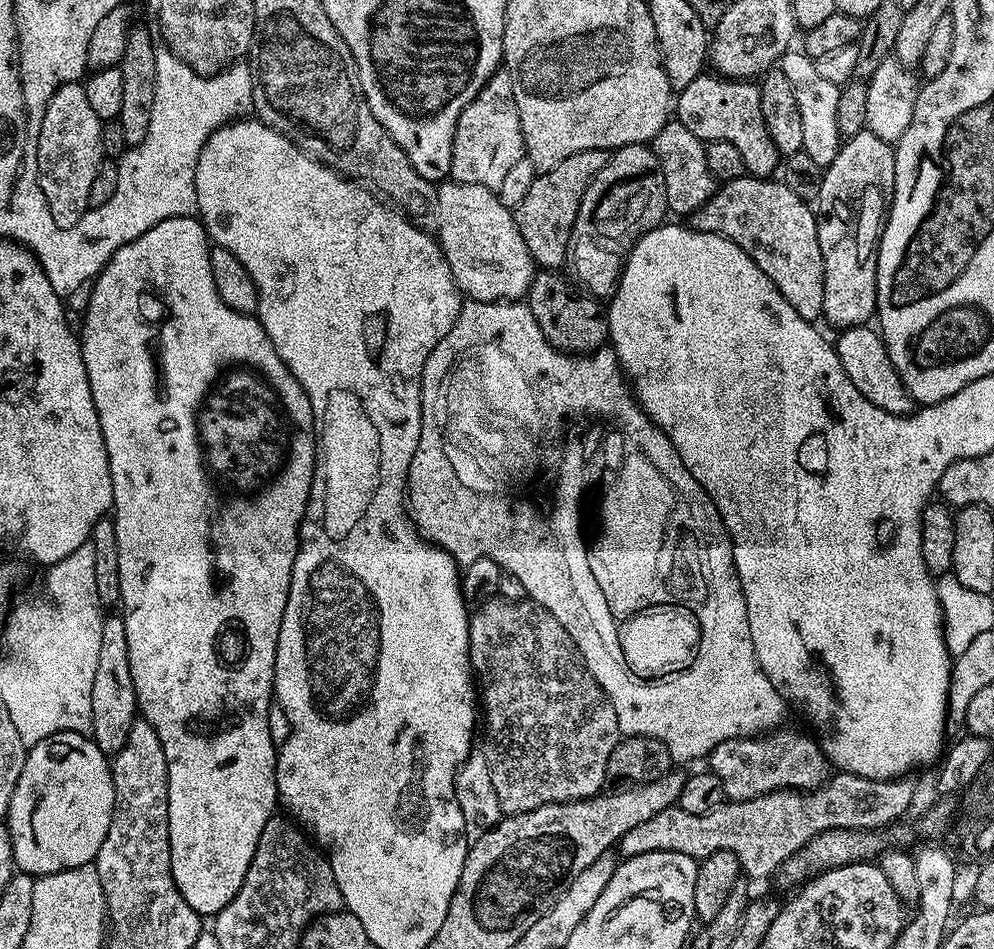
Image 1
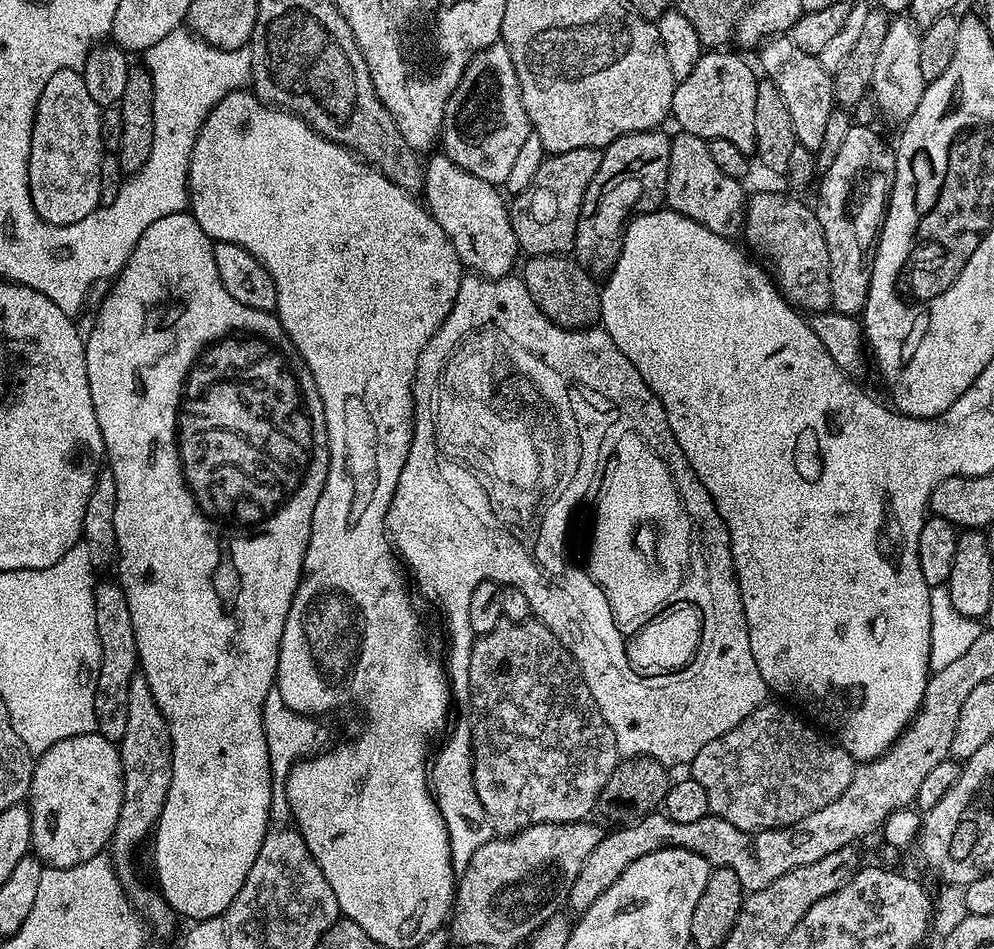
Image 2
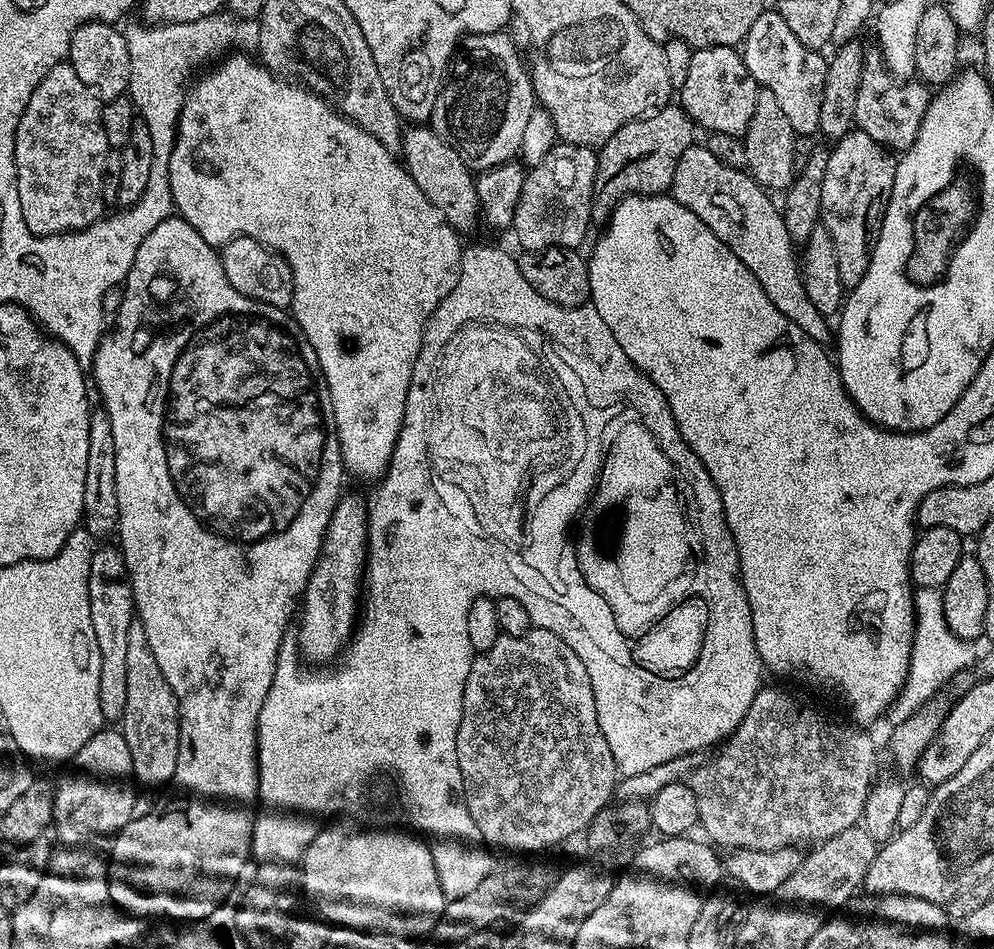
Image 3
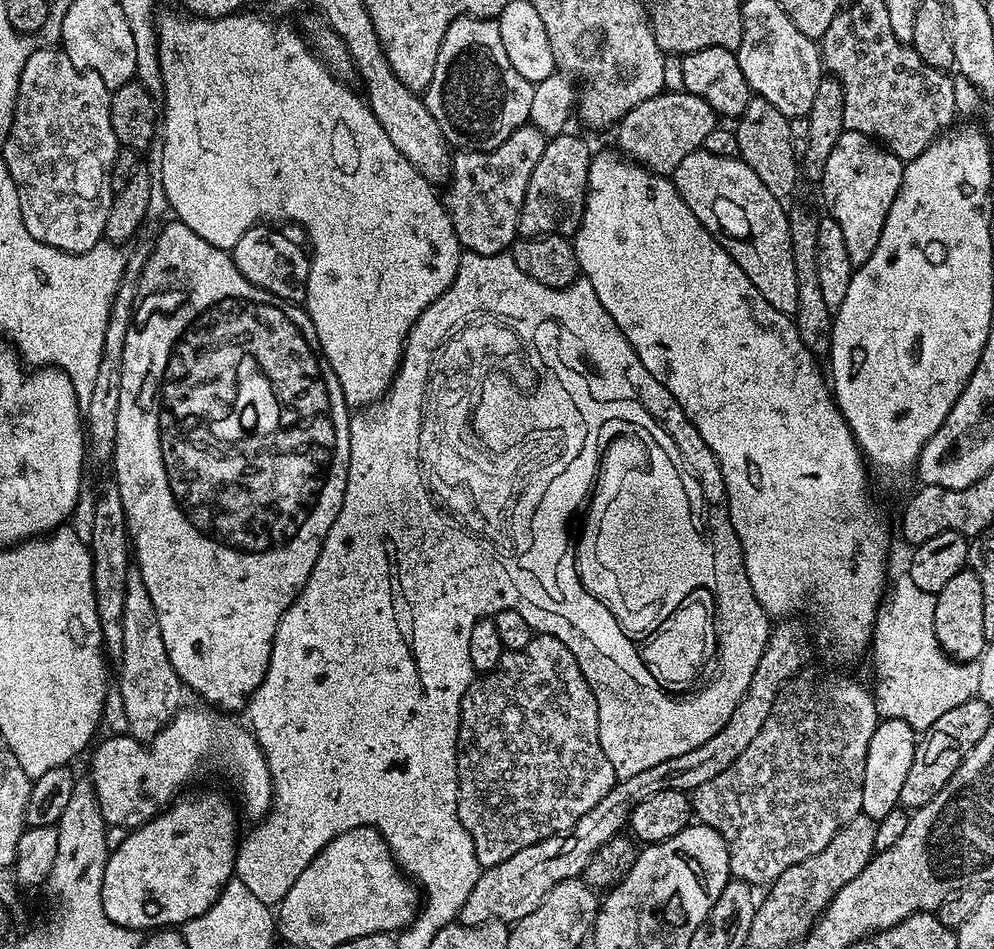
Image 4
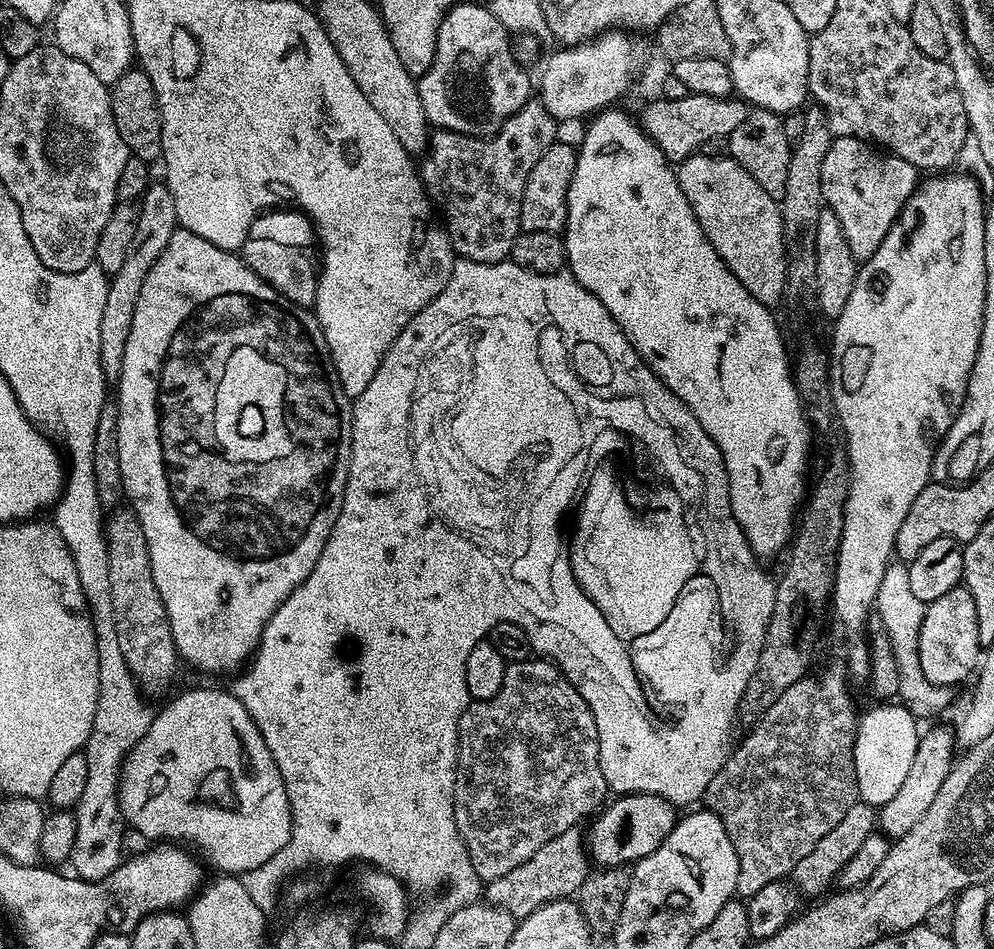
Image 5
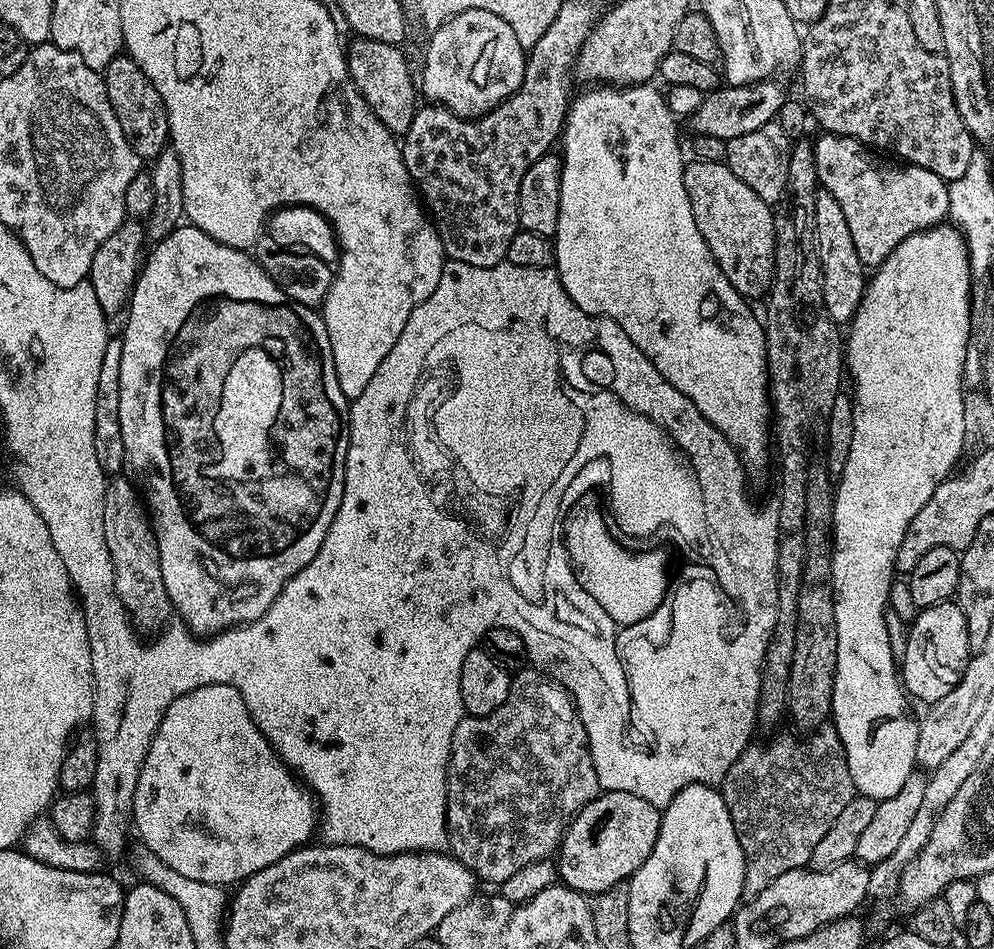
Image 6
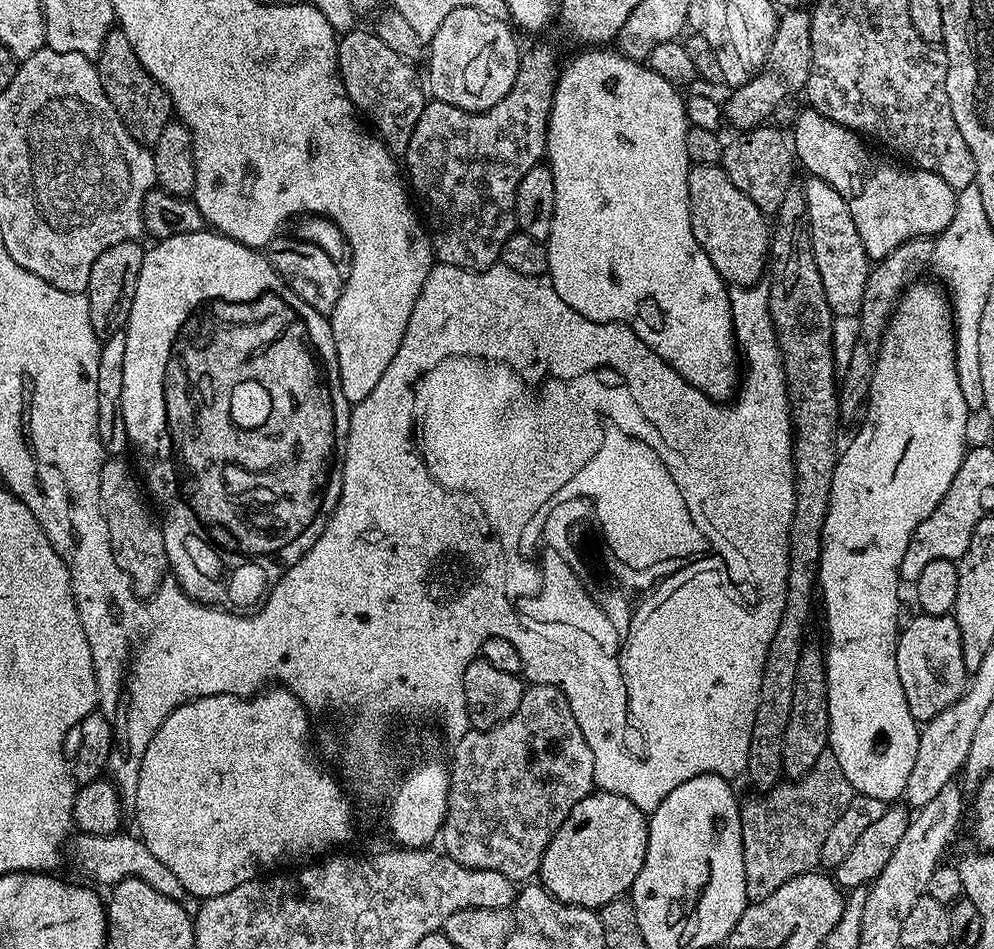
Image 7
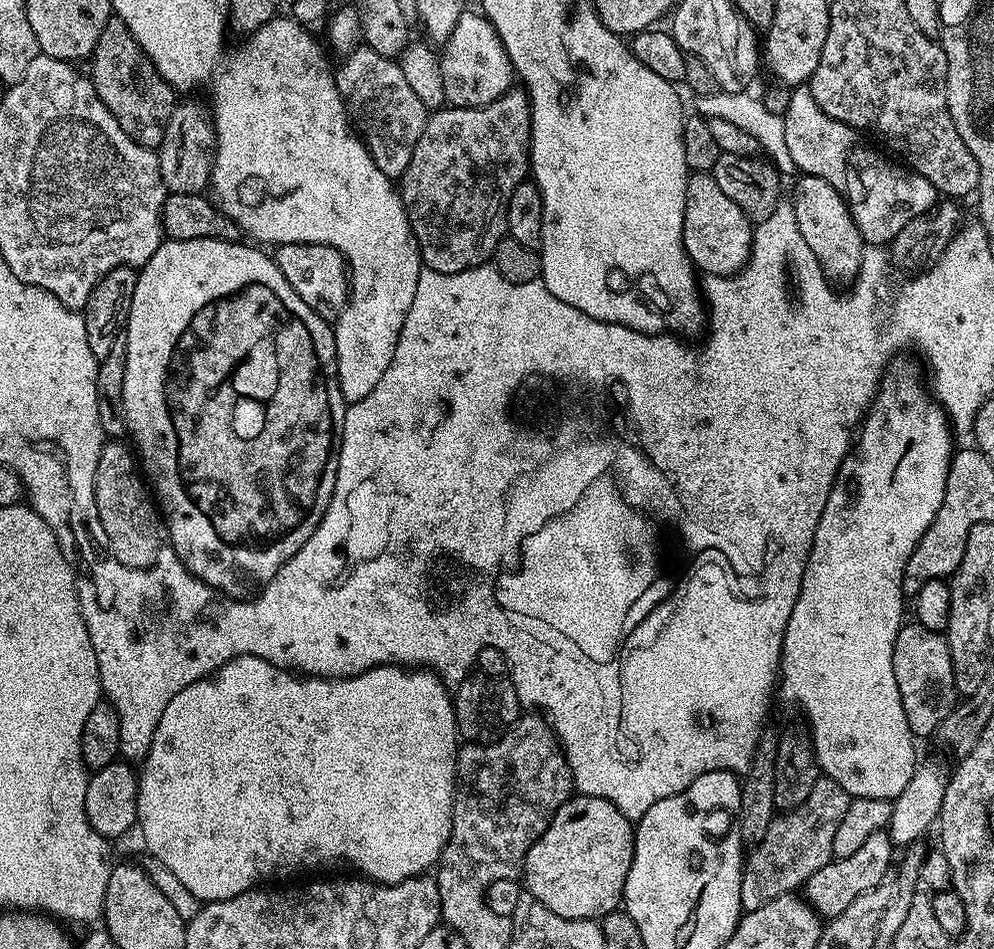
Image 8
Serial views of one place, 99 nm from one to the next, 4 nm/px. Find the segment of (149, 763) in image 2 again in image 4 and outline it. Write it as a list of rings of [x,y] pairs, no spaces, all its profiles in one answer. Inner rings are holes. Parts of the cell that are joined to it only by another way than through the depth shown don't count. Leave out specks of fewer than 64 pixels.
[[[135,570],[129,571],[126,578],[126,606],[122,609],[122,658],[118,662],[118,668],[120,668],[118,690],[122,694],[122,704],[126,706],[127,735],[141,742],[150,741],[180,711],[185,703],[186,689],[178,678],[174,666],[170,666],[170,654],[166,654],[166,646],[162,643],[162,630],[158,627],[158,614],[154,614],[150,594],[146,591],[140,573]]]

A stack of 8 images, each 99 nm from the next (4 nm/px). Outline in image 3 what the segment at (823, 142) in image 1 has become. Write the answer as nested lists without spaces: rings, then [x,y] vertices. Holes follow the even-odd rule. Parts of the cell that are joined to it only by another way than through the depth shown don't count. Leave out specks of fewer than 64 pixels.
[[[766,10],[750,26],[750,34],[743,42],[742,55],[746,62],[746,70],[756,79],[760,88],[768,88],[774,98],[778,98],[778,106],[782,106],[782,111],[786,113],[786,118],[790,118],[790,126],[796,131],[797,136],[812,136],[819,129],[818,113],[822,110],[822,86],[826,82],[826,70],[828,60],[825,59],[817,49],[802,46],[798,38],[790,31],[790,26],[786,26],[786,18],[780,16],[779,11]]]

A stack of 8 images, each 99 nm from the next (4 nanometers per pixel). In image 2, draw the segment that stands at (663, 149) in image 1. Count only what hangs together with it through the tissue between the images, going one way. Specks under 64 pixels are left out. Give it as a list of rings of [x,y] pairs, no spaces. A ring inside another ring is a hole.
[[[677,131],[675,135],[671,137],[670,170],[664,195],[667,207],[714,230],[714,234],[739,237],[744,227],[745,185],[730,178],[730,174],[722,174],[722,170],[718,170],[714,158],[710,158],[707,140],[689,132]]]

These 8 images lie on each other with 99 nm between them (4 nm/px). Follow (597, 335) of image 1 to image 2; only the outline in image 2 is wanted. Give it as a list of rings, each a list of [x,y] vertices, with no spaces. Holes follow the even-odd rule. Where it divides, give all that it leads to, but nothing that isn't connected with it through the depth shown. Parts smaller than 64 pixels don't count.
[[[542,254],[525,259],[522,279],[530,298],[554,322],[563,328],[587,328],[600,320],[600,288],[597,277],[587,272],[568,254]]]

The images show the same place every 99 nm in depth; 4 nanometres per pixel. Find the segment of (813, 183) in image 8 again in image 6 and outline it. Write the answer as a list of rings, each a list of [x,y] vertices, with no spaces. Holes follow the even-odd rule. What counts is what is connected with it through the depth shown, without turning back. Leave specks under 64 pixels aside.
[[[821,190],[816,194],[814,207],[816,249],[822,270],[822,298],[826,302],[826,314],[830,314],[830,318],[837,326],[844,326],[854,318],[864,297],[866,269],[858,258],[858,250],[850,238],[850,226],[842,215],[842,206],[838,206],[838,198]]]

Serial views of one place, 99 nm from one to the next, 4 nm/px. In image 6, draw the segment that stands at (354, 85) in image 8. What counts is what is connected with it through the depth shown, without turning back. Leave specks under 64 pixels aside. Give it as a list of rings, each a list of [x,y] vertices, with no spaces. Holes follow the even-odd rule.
[[[355,37],[353,41],[346,48],[351,80],[382,124],[390,129],[393,135],[402,136],[409,129],[418,107],[418,90],[416,92],[414,88],[406,58],[401,52],[403,49],[395,44],[364,37]]]

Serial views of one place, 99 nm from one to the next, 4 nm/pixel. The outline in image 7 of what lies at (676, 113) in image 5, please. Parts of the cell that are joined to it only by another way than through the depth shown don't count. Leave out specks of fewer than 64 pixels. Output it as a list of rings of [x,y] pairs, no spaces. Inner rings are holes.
[[[790,8],[779,13],[774,42],[770,46],[766,62],[745,84],[739,84],[731,89],[727,93],[728,101],[726,99],[723,101],[722,111],[729,125],[732,123],[736,130],[747,130],[763,125],[771,117],[778,102],[805,91],[812,61],[811,25],[812,17],[805,9]]]

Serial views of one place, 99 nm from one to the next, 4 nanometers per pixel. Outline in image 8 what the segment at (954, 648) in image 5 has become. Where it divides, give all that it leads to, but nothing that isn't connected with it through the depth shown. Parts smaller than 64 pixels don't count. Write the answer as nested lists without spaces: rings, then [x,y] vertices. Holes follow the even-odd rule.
[[[915,622],[905,623],[894,642],[894,682],[898,682],[898,690],[902,694],[902,710],[906,710],[906,722],[910,722],[913,737],[936,734],[941,722],[958,704],[954,666],[947,635],[928,630],[926,626]]]

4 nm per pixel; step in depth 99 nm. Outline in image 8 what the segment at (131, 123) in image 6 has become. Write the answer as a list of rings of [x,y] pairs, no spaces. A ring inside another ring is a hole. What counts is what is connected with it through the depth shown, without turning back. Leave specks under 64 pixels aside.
[[[115,18],[106,22],[102,34],[98,34],[98,42],[90,57],[91,64],[91,82],[96,88],[98,98],[102,98],[106,110],[110,110],[110,114],[114,114],[118,126],[122,126],[122,130],[126,130],[126,134],[134,142],[153,150],[159,149],[162,134],[166,134],[166,122],[170,122],[170,114],[174,114],[176,109],[178,93],[166,82],[166,78],[162,78],[162,74],[158,74],[154,62],[150,62],[150,58],[144,53],[142,46],[138,46],[138,42],[134,38],[134,34],[130,34],[126,22]]]

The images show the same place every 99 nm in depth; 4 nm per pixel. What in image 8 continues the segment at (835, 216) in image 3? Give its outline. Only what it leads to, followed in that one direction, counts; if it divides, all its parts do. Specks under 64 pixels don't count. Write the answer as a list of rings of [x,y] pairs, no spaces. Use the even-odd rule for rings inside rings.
[[[800,86],[792,92],[790,110],[786,110],[783,118],[787,149],[794,166],[801,173],[826,178],[826,182],[842,194],[865,245],[890,245],[911,219],[926,215],[937,206],[937,190],[925,176],[875,152],[857,129],[830,118],[830,114],[814,102],[807,87]]]

